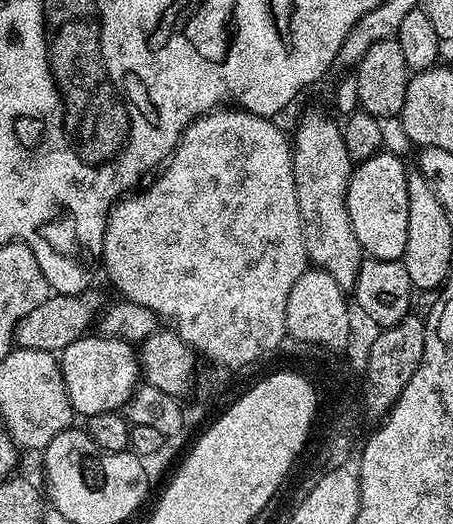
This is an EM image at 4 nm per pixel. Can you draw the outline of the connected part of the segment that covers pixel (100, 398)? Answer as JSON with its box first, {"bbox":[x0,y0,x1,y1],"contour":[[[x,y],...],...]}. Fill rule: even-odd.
{"bbox":[58,334,141,418],"contour":[[[88,334],[69,342],[58,357],[71,408],[83,418],[126,409],[141,380],[136,349],[117,338]]]}

